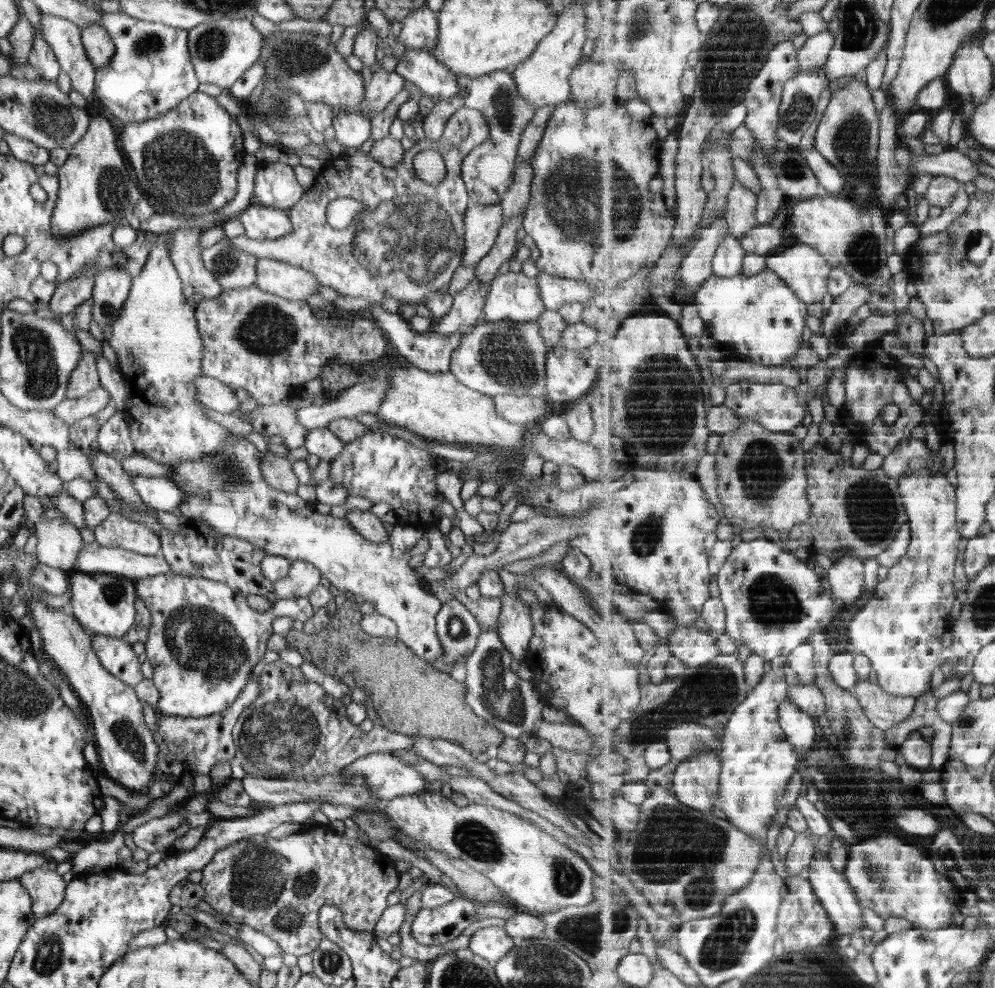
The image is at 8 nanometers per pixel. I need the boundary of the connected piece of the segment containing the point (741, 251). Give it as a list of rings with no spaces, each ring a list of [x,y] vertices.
[[[728,232],[728,238],[724,240],[715,258],[716,272],[727,277],[744,273],[748,253],[742,240],[736,238],[732,232]]]

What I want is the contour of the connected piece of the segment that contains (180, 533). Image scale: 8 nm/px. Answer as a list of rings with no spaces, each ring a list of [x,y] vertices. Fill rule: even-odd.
[[[187,520],[181,523],[178,530],[165,528],[158,534],[161,540],[161,554],[166,562],[174,564],[172,573],[178,570],[178,562],[176,562],[176,552],[178,552],[178,560],[184,560],[184,554],[188,554],[188,562],[194,564],[196,568],[192,568],[190,572],[196,572],[196,577],[204,576],[217,582],[224,582],[228,587],[232,588],[236,594],[246,598],[249,595],[259,595],[270,601],[272,607],[280,599],[274,593],[274,584],[267,580],[262,573],[262,560],[264,560],[265,552],[251,542],[244,539],[238,539],[234,536],[224,536],[217,529],[208,526],[203,520]]]

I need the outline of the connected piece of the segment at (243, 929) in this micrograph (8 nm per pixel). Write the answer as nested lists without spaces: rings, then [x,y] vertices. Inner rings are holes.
[[[242,924],[237,927],[240,939],[251,945],[264,958],[265,969],[276,972],[283,971],[282,954],[285,952],[275,940],[264,933],[256,932],[256,929],[248,925]],[[278,948],[280,948],[280,962],[278,962]]]

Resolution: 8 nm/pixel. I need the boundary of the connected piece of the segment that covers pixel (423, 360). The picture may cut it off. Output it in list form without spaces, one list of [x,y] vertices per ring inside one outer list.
[[[371,302],[374,318],[377,320],[379,327],[383,330],[386,338],[392,341],[396,346],[399,354],[403,355],[408,363],[412,363],[415,368],[430,373],[449,372],[452,351],[459,346],[463,333],[456,334],[438,334],[432,330],[426,332],[417,332],[410,327],[408,320],[404,319],[399,313],[390,313],[382,308],[381,302]]]

